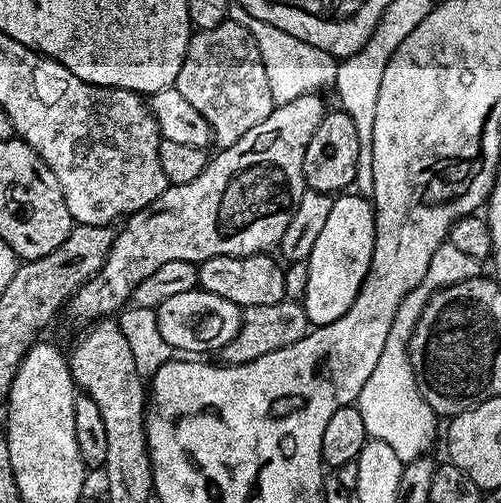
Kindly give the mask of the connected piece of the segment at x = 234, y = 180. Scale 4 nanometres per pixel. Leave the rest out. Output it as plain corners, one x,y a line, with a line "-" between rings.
312,92
297,96
286,104
276,105
273,112
267,114
259,126
251,126
239,142
221,148
218,156
206,163
199,178
182,184
170,184
149,207
132,213
120,225
121,232
119,228
114,235
113,245
101,269
85,284
80,284
69,297
67,312
69,310
75,319
84,322
112,317
117,314
113,312
130,303
136,286
165,262
182,261
197,266
202,260
216,256
256,256
276,249
283,238
283,230
287,230
291,222
291,214
295,214
295,206
299,206
299,198
307,190
303,178
303,154
307,154
307,142
311,142
311,134
319,130
319,122
323,122
327,111
327,105
321,98
318,93

